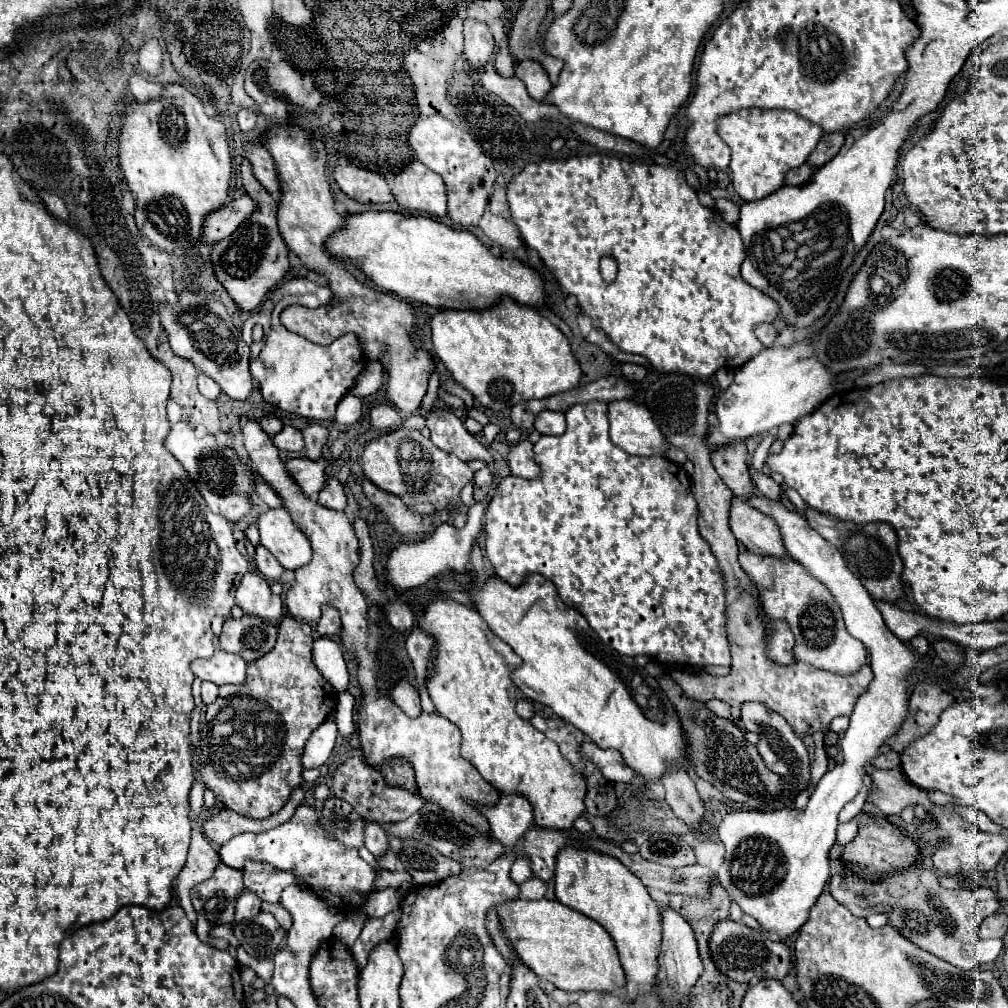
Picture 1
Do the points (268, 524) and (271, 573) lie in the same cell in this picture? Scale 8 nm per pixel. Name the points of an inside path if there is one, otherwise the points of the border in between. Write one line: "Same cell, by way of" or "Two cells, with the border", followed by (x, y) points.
Two cells, with the border (261, 544), (286, 569)

